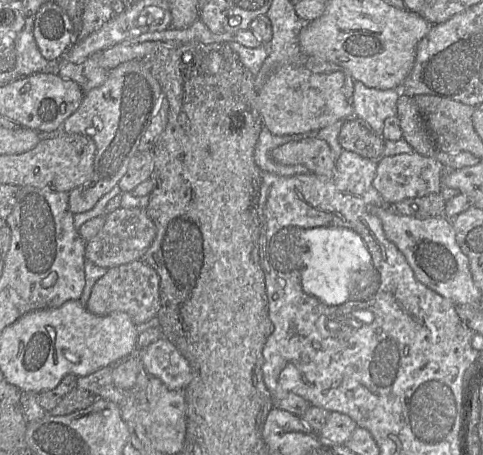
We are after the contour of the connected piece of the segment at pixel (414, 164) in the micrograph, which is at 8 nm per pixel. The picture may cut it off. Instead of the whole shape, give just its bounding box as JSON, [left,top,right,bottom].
[373,152,445,206]

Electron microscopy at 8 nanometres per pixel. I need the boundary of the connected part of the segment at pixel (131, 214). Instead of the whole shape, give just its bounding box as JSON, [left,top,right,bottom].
[85,207,156,268]

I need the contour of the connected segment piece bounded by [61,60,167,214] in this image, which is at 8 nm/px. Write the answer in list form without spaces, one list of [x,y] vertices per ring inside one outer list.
[[[138,60],[125,62],[109,71],[104,84],[85,93],[79,107],[63,122],[61,127],[61,132],[88,135],[96,145],[91,175],[83,184],[69,191],[68,205],[73,214],[89,211],[102,196],[118,185],[128,169],[131,158],[139,152],[138,145],[151,123],[156,108],[159,108],[159,104],[164,102],[167,101],[159,82],[143,61]]]

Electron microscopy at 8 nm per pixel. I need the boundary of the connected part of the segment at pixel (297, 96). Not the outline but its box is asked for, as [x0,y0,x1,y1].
[258,65,355,136]

